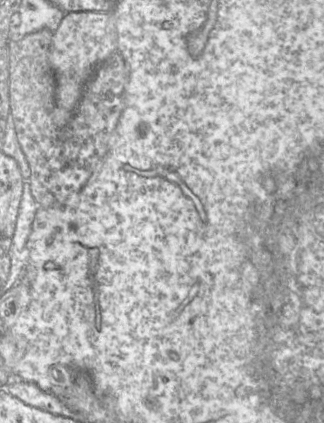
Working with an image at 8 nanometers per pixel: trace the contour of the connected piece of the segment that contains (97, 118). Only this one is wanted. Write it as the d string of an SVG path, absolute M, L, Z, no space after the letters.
M42 29L28 34L18 41L8 42L9 48L9 101L18 142L30 168L28 179L31 193L41 207L61 206L85 185L98 164L106 155L109 140L125 107L125 90L129 81L129 69L120 53L111 54L95 70L86 84L74 111L59 108L55 101L56 83L48 56L53 32Z

